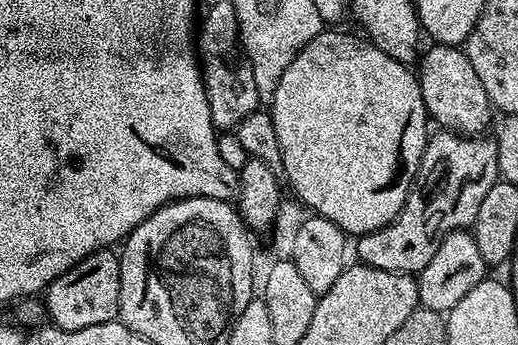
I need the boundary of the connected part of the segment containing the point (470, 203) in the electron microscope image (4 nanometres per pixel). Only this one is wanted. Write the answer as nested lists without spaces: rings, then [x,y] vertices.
[[[437,129],[424,149],[416,183],[400,215],[393,222],[369,234],[359,235],[354,246],[361,263],[388,272],[419,275],[430,264],[438,244],[455,230],[468,230],[478,216],[478,207],[500,178],[495,137],[465,136]]]

